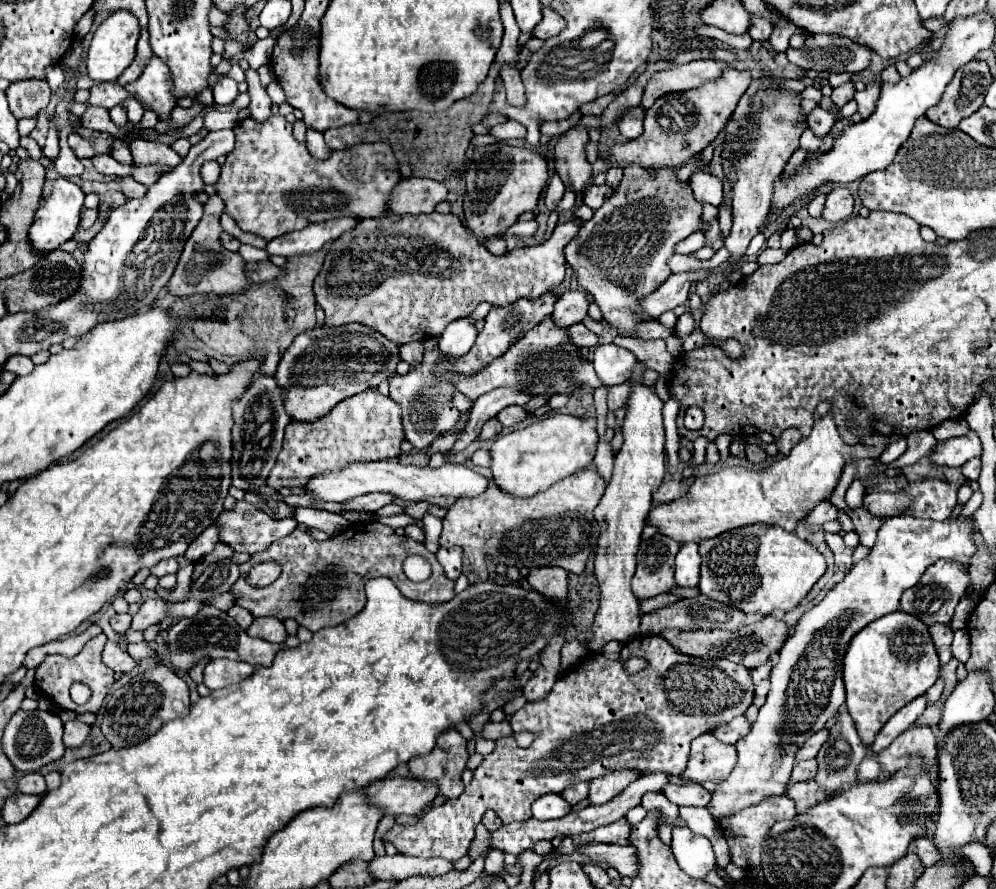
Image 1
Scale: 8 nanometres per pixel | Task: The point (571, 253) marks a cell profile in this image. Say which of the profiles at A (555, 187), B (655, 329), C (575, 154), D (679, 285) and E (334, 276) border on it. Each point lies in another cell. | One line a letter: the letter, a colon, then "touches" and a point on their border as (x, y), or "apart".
A: apart
B: touches (637, 326)
C: apart
D: touches (650, 293)
E: touches (571, 239)

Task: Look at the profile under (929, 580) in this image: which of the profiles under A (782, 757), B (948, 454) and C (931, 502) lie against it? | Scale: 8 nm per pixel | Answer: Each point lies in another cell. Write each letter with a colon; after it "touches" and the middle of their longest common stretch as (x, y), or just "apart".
A: touches (925, 570)
B: apart
C: apart

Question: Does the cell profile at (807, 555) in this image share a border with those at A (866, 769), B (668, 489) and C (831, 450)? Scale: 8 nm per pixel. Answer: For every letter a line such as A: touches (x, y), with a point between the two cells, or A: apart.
A: apart
B: apart
C: touches (747, 526)

